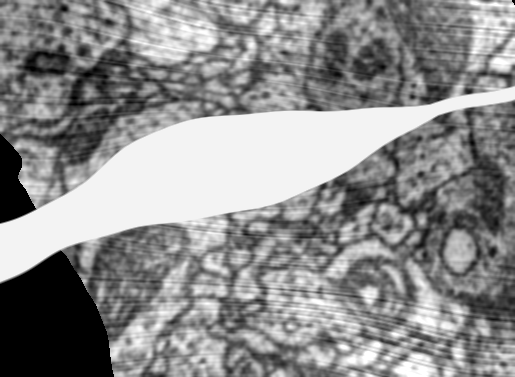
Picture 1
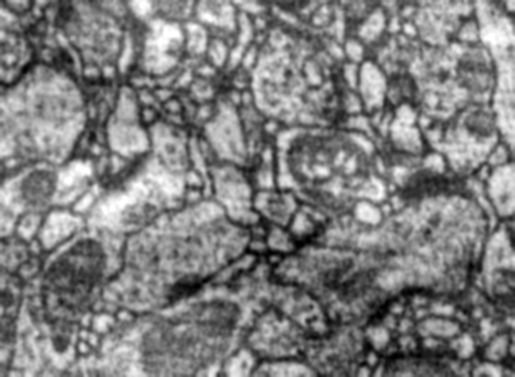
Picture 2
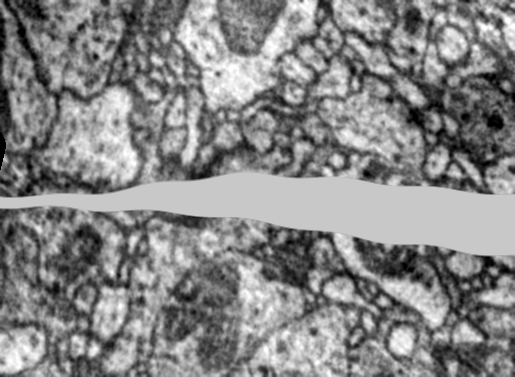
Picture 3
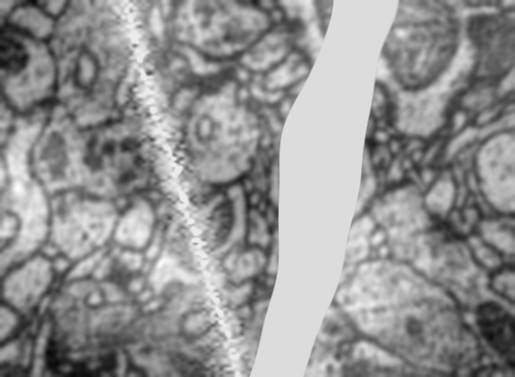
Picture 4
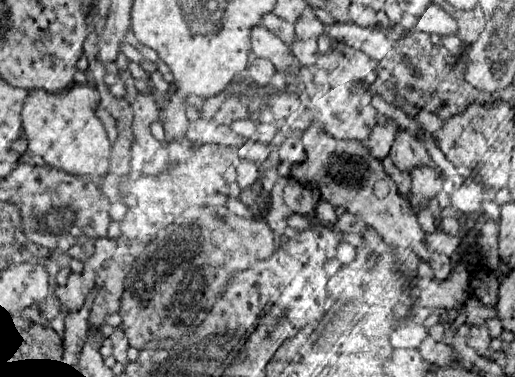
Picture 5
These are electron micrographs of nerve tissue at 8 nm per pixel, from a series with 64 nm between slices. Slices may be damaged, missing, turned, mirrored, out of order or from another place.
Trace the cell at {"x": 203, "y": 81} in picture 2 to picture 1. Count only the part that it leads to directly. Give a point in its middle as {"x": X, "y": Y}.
{"x": 258, "y": 228}

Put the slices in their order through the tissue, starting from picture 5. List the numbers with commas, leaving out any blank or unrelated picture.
5, 3, 1, 4, 2

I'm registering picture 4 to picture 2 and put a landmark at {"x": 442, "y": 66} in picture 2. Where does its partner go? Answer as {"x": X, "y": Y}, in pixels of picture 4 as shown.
{"x": 85, "y": 147}

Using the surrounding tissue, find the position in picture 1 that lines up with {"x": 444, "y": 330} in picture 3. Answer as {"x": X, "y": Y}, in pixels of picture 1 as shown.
{"x": 477, "y": 309}

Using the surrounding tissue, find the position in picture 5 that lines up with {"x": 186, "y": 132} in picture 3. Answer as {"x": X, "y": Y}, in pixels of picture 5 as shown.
{"x": 161, "y": 122}

